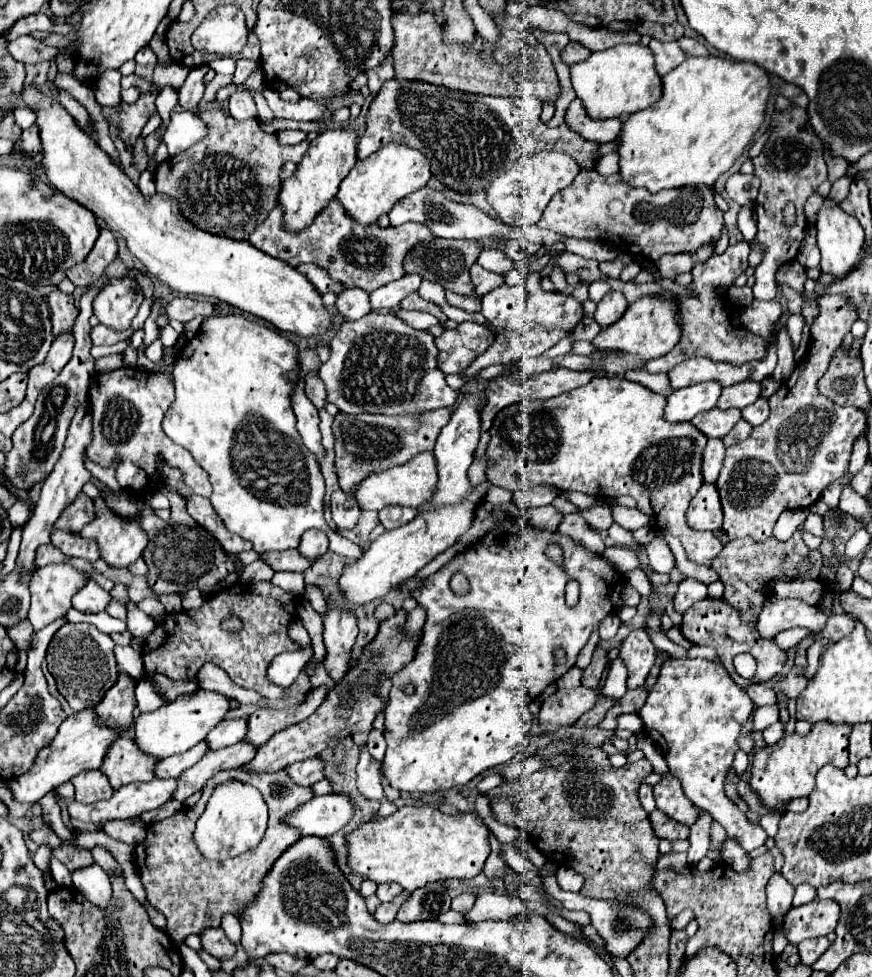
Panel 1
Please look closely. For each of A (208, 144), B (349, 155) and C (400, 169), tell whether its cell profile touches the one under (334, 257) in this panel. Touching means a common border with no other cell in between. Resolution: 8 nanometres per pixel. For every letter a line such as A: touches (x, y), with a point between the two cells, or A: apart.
A: touches (263, 222)
B: touches (303, 228)
C: touches (351, 216)

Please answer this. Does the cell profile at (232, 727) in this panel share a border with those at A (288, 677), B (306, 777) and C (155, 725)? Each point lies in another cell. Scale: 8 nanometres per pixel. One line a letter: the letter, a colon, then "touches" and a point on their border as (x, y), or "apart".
A: apart
B: apart
C: touches (212, 729)

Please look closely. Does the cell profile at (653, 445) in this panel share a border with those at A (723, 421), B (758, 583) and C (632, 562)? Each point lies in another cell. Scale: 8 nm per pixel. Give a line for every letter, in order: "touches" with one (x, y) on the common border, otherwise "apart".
A: touches (699, 430)
B: touches (716, 555)
C: apart

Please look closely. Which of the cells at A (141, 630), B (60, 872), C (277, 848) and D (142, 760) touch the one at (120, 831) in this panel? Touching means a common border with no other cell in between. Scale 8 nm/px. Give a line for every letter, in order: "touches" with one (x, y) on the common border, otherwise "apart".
A: apart
B: apart
C: touches (143, 838)
D: apart

